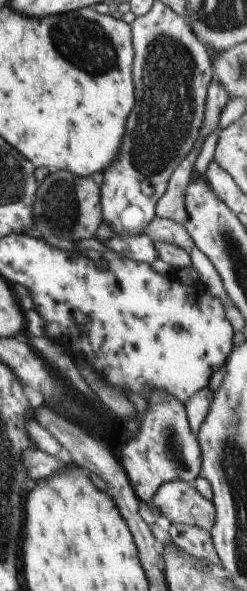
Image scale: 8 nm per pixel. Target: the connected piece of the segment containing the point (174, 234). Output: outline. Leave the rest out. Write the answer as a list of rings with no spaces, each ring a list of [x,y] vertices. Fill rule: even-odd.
[[[156,215],[147,224],[147,228],[143,232],[154,243],[165,242],[165,244],[173,244],[173,246],[179,246],[179,248],[188,253],[191,248],[195,247],[195,242],[193,242],[193,238],[189,236],[187,230],[185,230],[184,224],[179,224],[169,220],[169,218],[161,218],[159,215]]]

